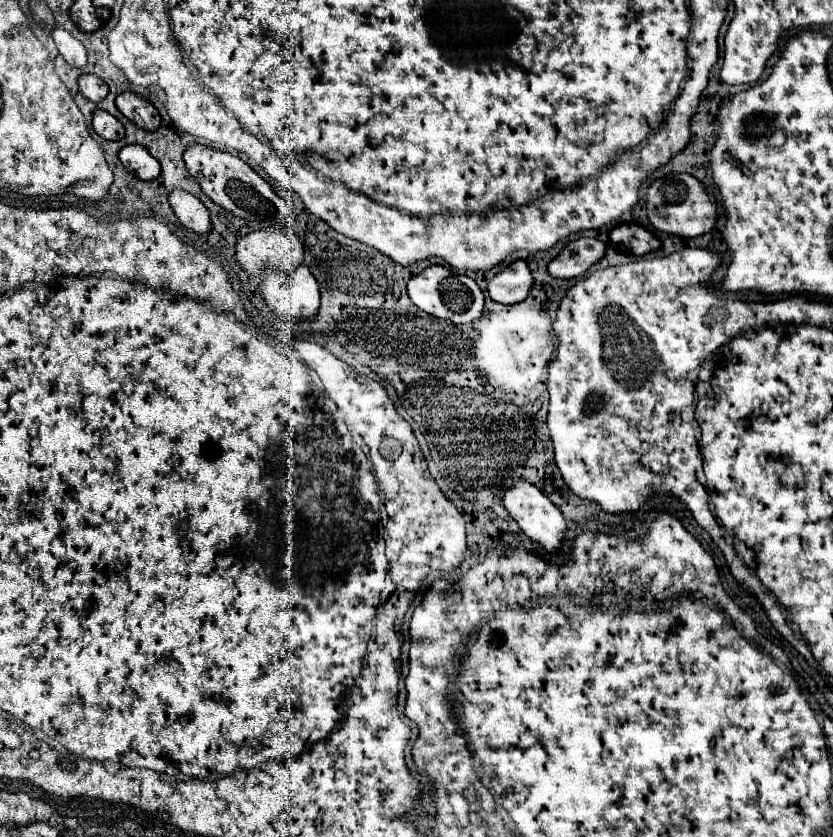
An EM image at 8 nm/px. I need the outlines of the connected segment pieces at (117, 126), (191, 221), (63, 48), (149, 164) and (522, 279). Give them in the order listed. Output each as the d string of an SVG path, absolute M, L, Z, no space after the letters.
M97 109L93 113L93 131L103 139L111 139L111 141L125 137L125 127L121 125L121 121L103 109Z
M173 189L169 193L169 203L177 215L177 219L191 231L207 235L211 231L211 221L209 221L209 211L207 207L191 193Z
M57 27L53 31L53 39L57 43L59 53L63 55L63 59L73 65L73 67L83 67L87 63L87 51L83 47L83 43L79 39L75 39L69 31L65 31L63 27Z
M125 145L119 151L119 159L125 165L125 169L141 181L153 181L161 173L161 165L143 145Z
M517 259L489 279L487 291L493 301L513 305L529 295L531 285L533 285L533 277L527 263Z

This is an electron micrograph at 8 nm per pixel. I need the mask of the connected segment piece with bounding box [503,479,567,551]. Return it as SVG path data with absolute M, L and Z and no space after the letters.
M515 481L511 487L505 487L503 489L503 505L507 509L507 513L519 523L521 531L537 541L541 547L545 547L547 551L557 551L561 547L561 541L563 541L563 535L565 535L565 529L567 529L567 523L559 511L559 507L555 507L551 503L551 499L539 489L535 487L533 483L529 481Z

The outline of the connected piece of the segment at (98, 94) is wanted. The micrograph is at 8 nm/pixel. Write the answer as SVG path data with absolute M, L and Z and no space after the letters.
M81 75L79 77L79 91L83 93L83 97L87 97L93 103L99 103L101 99L107 97L109 87L103 79L99 79L97 75Z

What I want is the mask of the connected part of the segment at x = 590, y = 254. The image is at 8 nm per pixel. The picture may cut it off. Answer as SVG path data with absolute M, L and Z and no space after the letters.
M583 237L567 243L565 249L557 255L557 259L551 259L547 271L553 277L561 277L561 279L581 277L603 255L605 255L605 243L601 243L599 239Z

